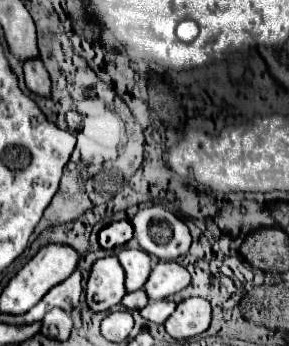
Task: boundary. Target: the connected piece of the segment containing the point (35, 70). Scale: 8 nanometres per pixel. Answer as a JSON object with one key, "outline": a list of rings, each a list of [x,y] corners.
{"outline":[[[33,59],[33,61],[25,61],[23,63],[23,71],[25,71],[25,85],[31,93],[41,95],[41,97],[49,97],[51,93],[51,81],[49,81],[49,73],[45,71],[41,59]]]}

